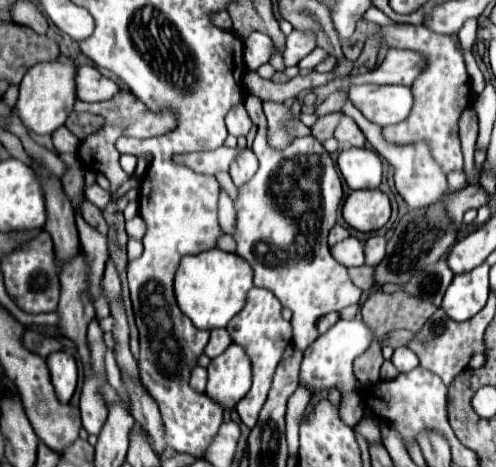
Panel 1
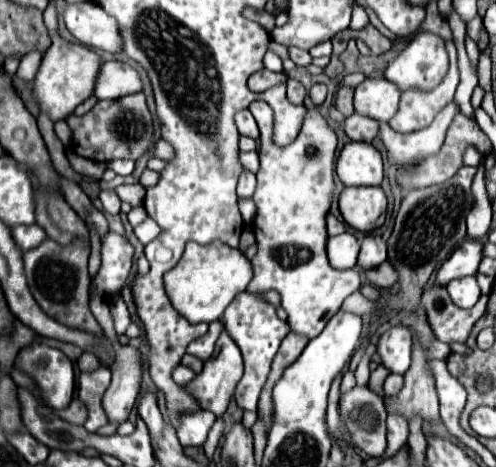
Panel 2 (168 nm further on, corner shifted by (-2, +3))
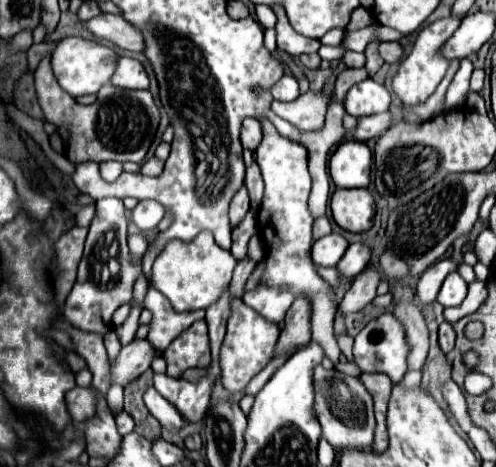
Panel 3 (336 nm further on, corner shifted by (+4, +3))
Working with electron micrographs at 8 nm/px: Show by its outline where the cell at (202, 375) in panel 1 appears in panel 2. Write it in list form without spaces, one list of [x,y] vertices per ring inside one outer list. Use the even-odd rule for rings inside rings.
[[[176,366],[174,372],[172,372],[172,380],[174,380],[176,384],[180,384],[180,386],[188,384],[192,378],[194,378],[194,372],[192,372],[190,368],[186,368],[186,366]]]

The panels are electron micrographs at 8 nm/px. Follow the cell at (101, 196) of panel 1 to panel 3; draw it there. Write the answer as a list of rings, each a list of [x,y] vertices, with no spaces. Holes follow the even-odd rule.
[[[100,198],[96,200],[96,216],[90,224],[90,232],[86,238],[84,256],[78,268],[78,280],[66,298],[64,318],[86,332],[98,332],[104,334],[110,330],[112,314],[118,306],[130,302],[132,298],[132,286],[136,278],[142,274],[140,264],[130,264],[130,252],[126,244],[126,212],[120,198]],[[116,264],[116,268],[112,268]]]

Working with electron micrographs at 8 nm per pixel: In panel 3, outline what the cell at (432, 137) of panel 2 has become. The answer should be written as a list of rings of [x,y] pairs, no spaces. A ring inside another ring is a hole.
[[[464,58],[462,64],[460,64],[460,68],[458,68],[458,72],[456,72],[456,76],[454,76],[454,80],[452,80],[452,84],[450,84],[450,88],[448,88],[448,92],[446,92],[444,112],[456,110],[456,108],[462,108],[462,106],[464,106],[466,94],[470,92],[468,80],[470,80],[472,70],[474,70],[472,62],[470,62],[468,58]]]

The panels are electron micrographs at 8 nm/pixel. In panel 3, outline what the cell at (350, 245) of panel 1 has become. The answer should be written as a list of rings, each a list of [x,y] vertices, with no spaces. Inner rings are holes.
[[[328,234],[314,242],[312,246],[312,260],[318,266],[336,266],[344,256],[348,242],[342,234]]]

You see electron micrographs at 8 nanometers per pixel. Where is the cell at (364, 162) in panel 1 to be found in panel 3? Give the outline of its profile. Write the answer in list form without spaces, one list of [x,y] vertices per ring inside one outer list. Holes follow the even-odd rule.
[[[342,142],[332,154],[328,166],[338,188],[366,188],[370,184],[372,152],[364,142]]]

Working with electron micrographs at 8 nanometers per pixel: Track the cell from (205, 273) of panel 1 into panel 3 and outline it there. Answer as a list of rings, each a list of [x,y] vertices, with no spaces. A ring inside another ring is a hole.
[[[200,232],[192,242],[170,240],[152,266],[152,286],[160,290],[176,312],[202,310],[212,306],[232,280],[236,258],[214,242],[210,232]]]

